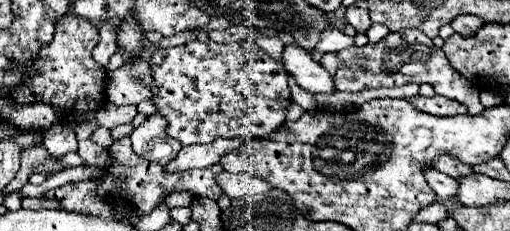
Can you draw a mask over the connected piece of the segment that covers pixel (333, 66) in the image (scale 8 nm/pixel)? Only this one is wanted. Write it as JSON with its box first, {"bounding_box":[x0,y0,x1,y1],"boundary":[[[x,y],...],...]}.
{"bounding_box":[319,28,483,114],"boundary":[[[403,28],[399,32],[389,32],[389,36],[385,36],[377,44],[351,46],[339,52],[323,54],[319,64],[331,74],[335,90],[361,92],[379,86],[403,86],[409,82],[413,84],[427,82],[435,88],[437,94],[465,104],[469,108],[469,114],[483,112],[477,86],[473,86],[473,82],[467,82],[467,78],[461,78],[461,74],[457,74],[445,60],[443,50],[437,48],[431,42],[431,38],[427,38],[417,28]]]}

